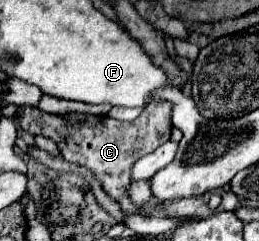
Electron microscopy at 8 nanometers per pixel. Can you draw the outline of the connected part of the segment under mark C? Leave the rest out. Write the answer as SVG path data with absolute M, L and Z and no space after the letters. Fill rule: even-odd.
M153 100L151 106L147 104L145 110L133 122L117 122L107 116L93 116L93 114L55 116L39 108L23 106L21 114L17 116L17 122L23 130L27 130L33 136L43 134L55 140L67 162L75 162L79 166L89 168L95 174L95 178L101 182L105 194L109 194L125 214L137 214L139 206L133 204L127 192L131 186L131 166L135 160L153 152L157 146L169 140L173 128L171 110L173 110L171 102Z

